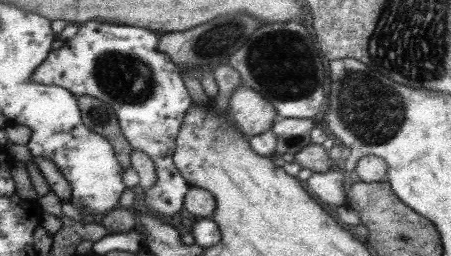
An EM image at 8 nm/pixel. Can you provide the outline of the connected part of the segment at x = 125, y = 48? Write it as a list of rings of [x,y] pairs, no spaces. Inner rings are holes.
[[[97,21],[83,22],[79,24],[73,38],[64,40],[61,47],[49,51],[45,60],[33,71],[30,79],[42,85],[60,86],[73,96],[92,96],[115,110],[119,128],[129,146],[132,150],[147,154],[154,164],[154,183],[143,193],[146,212],[169,220],[173,214],[181,210],[183,195],[188,189],[185,179],[175,168],[171,153],[183,116],[192,100],[178,73],[179,68],[158,49],[157,37],[158,32],[137,26]]]

